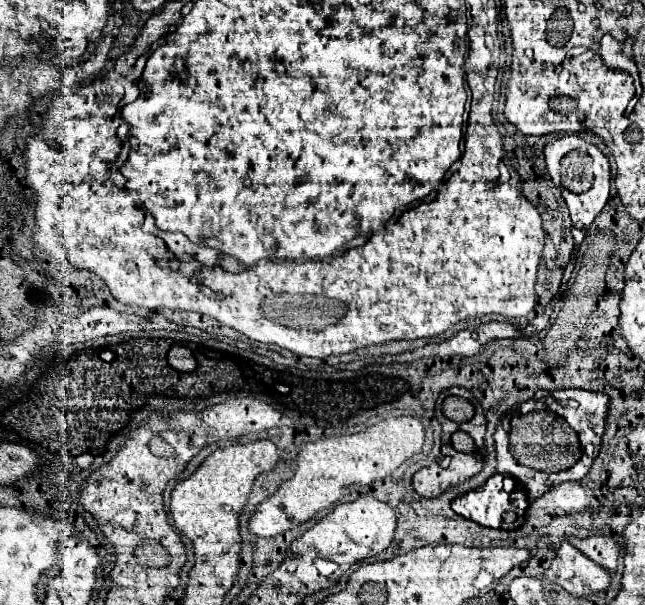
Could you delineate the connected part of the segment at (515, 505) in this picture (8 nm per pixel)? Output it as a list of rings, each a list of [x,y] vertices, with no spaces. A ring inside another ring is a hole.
[[[495,474],[495,476],[493,476],[493,478],[489,478],[489,480],[487,480],[487,482],[485,482],[485,484],[483,484],[483,486],[481,486],[481,488],[477,488],[477,490],[473,490],[473,492],[469,492],[469,494],[465,494],[465,496],[461,496],[461,498],[457,498],[457,500],[453,500],[453,504],[451,504],[451,506],[453,506],[453,510],[455,510],[455,512],[457,512],[457,514],[459,514],[459,516],[463,516],[463,518],[467,518],[467,520],[473,520],[473,522],[477,522],[477,524],[481,524],[481,526],[489,526],[489,528],[505,528],[505,530],[509,530],[509,528],[513,528],[513,530],[515,530],[515,528],[517,528],[517,522],[521,522],[521,520],[523,520],[523,516],[525,516],[525,508],[527,508],[527,506],[529,506],[529,500],[527,500],[527,494],[525,494],[525,492],[523,492],[523,490],[517,490],[517,492],[513,492],[513,494],[507,494],[507,492],[505,492],[505,490],[503,490],[503,482],[501,482],[501,474]],[[507,510],[513,510],[513,512],[515,512],[515,514],[517,514],[517,516],[519,516],[519,518],[517,518],[517,522],[515,522],[515,524],[505,524],[505,522],[503,522],[503,512],[507,512]]]

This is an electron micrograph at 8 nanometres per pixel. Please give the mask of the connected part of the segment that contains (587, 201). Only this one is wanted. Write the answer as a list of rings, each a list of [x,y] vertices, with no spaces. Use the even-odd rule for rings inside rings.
[[[569,134],[569,136],[557,138],[545,146],[545,162],[547,162],[547,170],[551,174],[553,184],[559,186],[559,190],[565,198],[573,226],[579,230],[587,230],[589,224],[597,218],[597,214],[603,210],[603,206],[609,200],[611,168],[609,168],[607,156],[595,144],[589,144],[583,138]],[[573,192],[581,192],[581,194],[573,194]]]

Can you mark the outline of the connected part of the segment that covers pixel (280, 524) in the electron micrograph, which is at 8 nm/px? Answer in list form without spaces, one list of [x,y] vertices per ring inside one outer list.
[[[399,416],[381,420],[375,426],[357,434],[331,436],[319,442],[303,444],[295,466],[295,476],[283,482],[273,496],[257,506],[255,514],[251,516],[249,530],[257,536],[269,538],[285,534],[287,530],[313,520],[321,510],[337,504],[345,494],[389,476],[405,460],[419,454],[423,450],[423,442],[423,424],[413,416]]]

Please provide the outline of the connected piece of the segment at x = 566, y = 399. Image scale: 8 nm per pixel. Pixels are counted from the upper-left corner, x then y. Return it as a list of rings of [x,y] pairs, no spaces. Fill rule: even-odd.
[[[557,390],[553,392],[553,400],[557,406],[567,406],[567,414],[561,416],[571,428],[581,436],[581,456],[585,456],[585,464],[593,464],[593,460],[599,454],[601,448],[601,436],[605,434],[605,420],[609,412],[609,396],[607,394],[597,394],[597,392],[587,392],[587,390]]]

